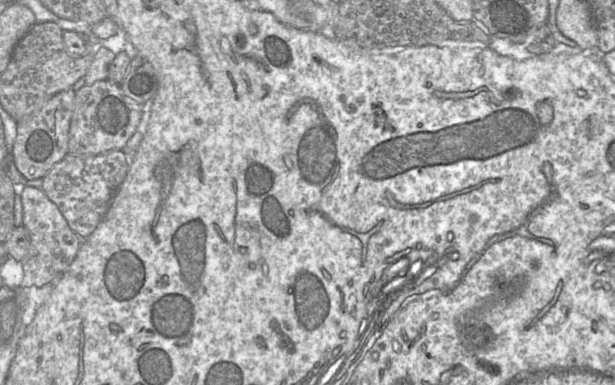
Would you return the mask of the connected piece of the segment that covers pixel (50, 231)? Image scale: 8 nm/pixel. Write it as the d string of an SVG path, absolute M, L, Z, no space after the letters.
M24 187L20 192L23 207L23 223L30 235L31 247L25 259L20 261L24 277L21 287L42 287L62 275L75 259L83 241L68 225L58 207L41 188Z

